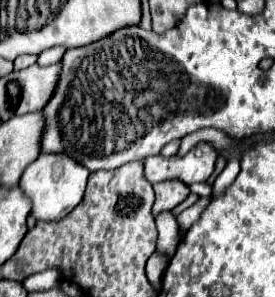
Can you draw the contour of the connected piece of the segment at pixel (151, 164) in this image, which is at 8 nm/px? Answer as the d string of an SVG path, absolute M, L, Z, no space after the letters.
M209 144L195 146L185 156L151 156L145 162L145 176L151 184L167 182L167 180L179 180L185 186L191 186L193 182L205 182L215 168L217 152Z

